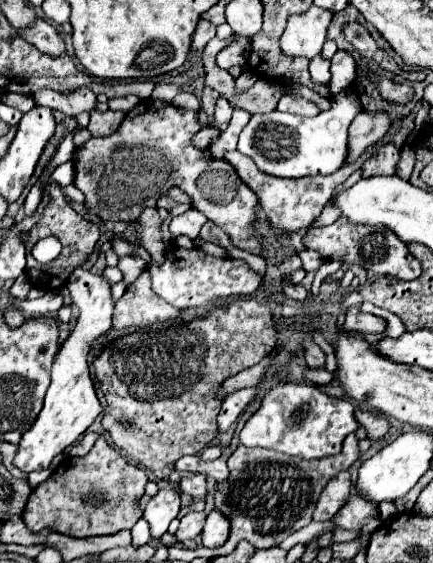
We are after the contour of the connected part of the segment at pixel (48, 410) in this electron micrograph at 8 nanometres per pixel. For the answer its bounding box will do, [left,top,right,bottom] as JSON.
[16,267,114,472]

